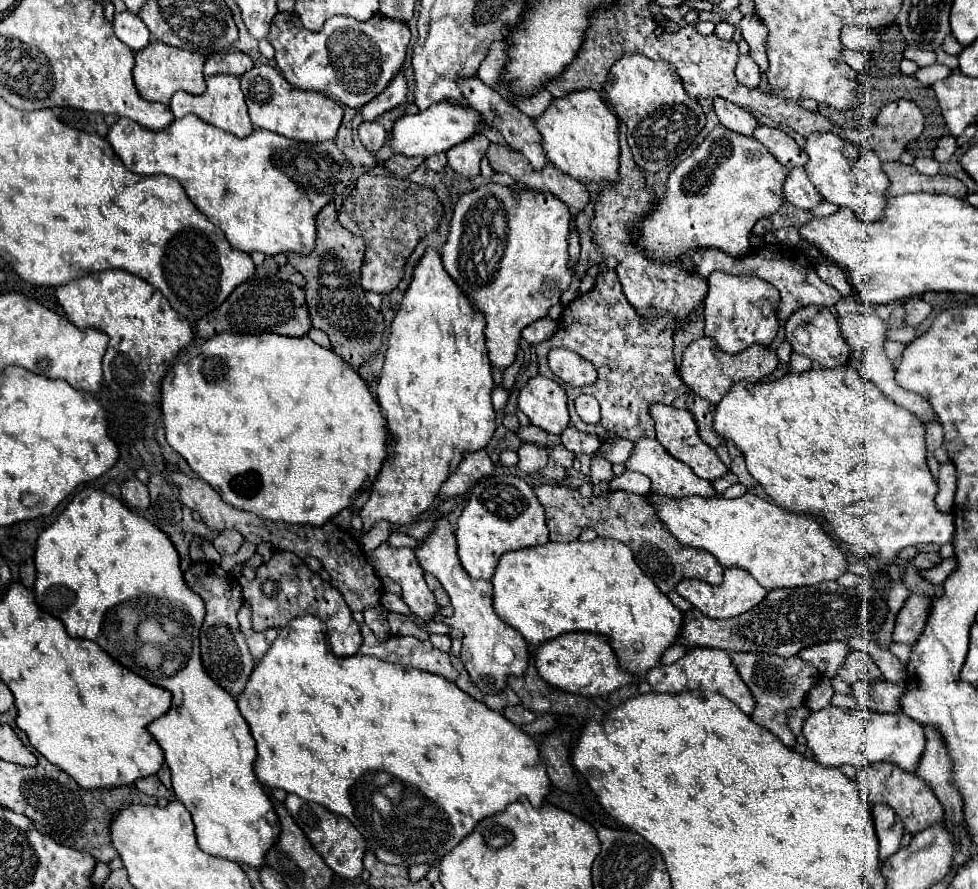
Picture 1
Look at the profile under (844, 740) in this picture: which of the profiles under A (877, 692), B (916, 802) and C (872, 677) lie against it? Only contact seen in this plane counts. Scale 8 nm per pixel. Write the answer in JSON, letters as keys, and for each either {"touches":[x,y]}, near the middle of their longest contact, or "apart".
{"A":{"touches":[877,710]},"B":{"touches":[893,763]},"C":"apart"}

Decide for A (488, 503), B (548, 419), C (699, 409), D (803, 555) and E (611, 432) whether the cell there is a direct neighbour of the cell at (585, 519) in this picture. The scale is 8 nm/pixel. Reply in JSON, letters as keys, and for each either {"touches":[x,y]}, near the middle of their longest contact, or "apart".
{"A":{"touches":[544,511]},"B":"apart","C":"apart","D":{"touches":[676,537]},"E":"apart"}

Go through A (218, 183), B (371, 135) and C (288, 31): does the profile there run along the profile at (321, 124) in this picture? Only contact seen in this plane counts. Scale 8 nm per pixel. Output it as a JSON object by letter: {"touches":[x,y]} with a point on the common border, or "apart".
{"A":{"touches":[292,138]},"B":"apart","C":{"touches":[310,90]}}

